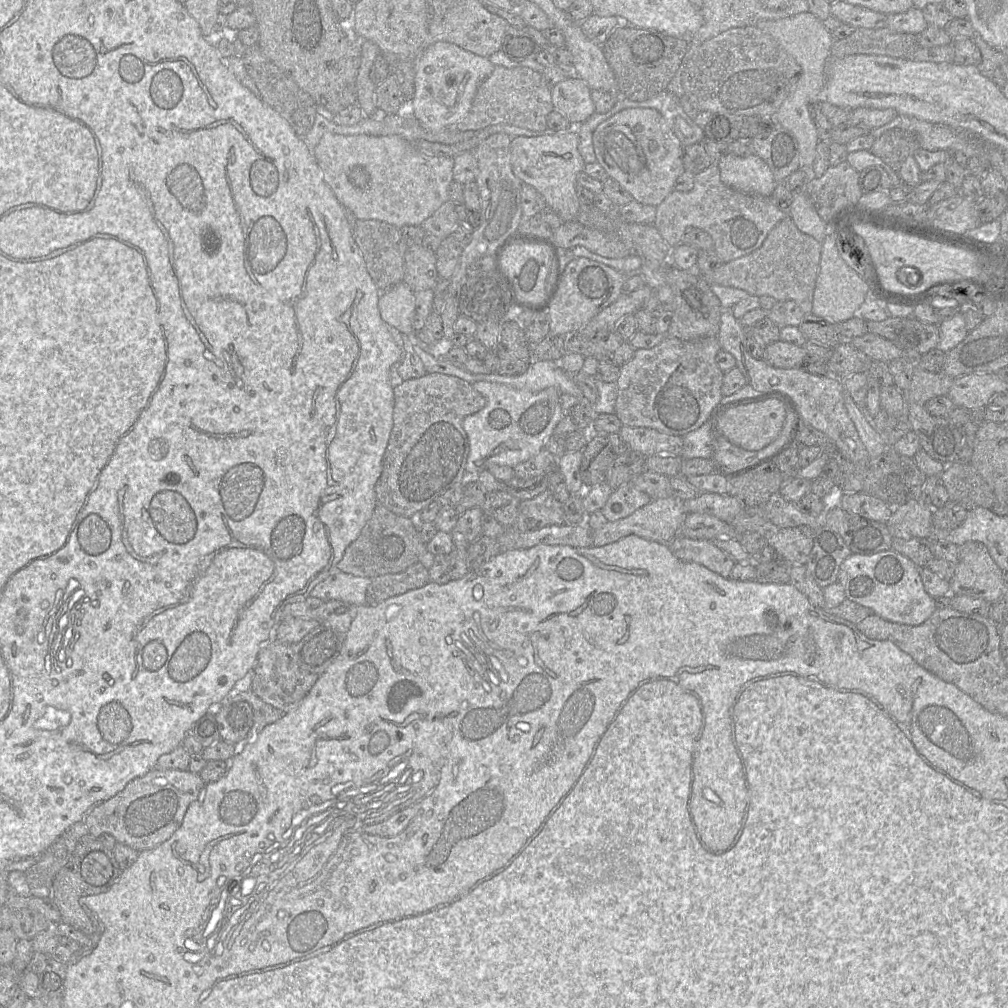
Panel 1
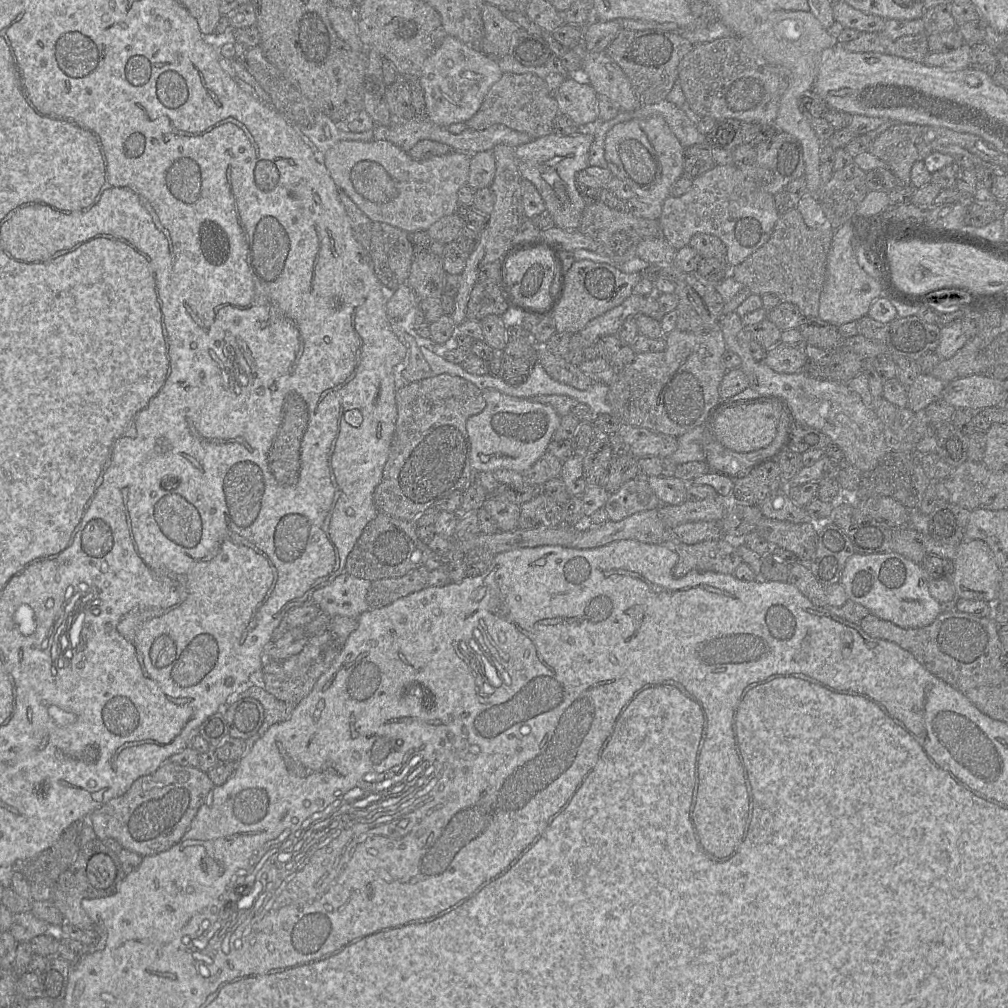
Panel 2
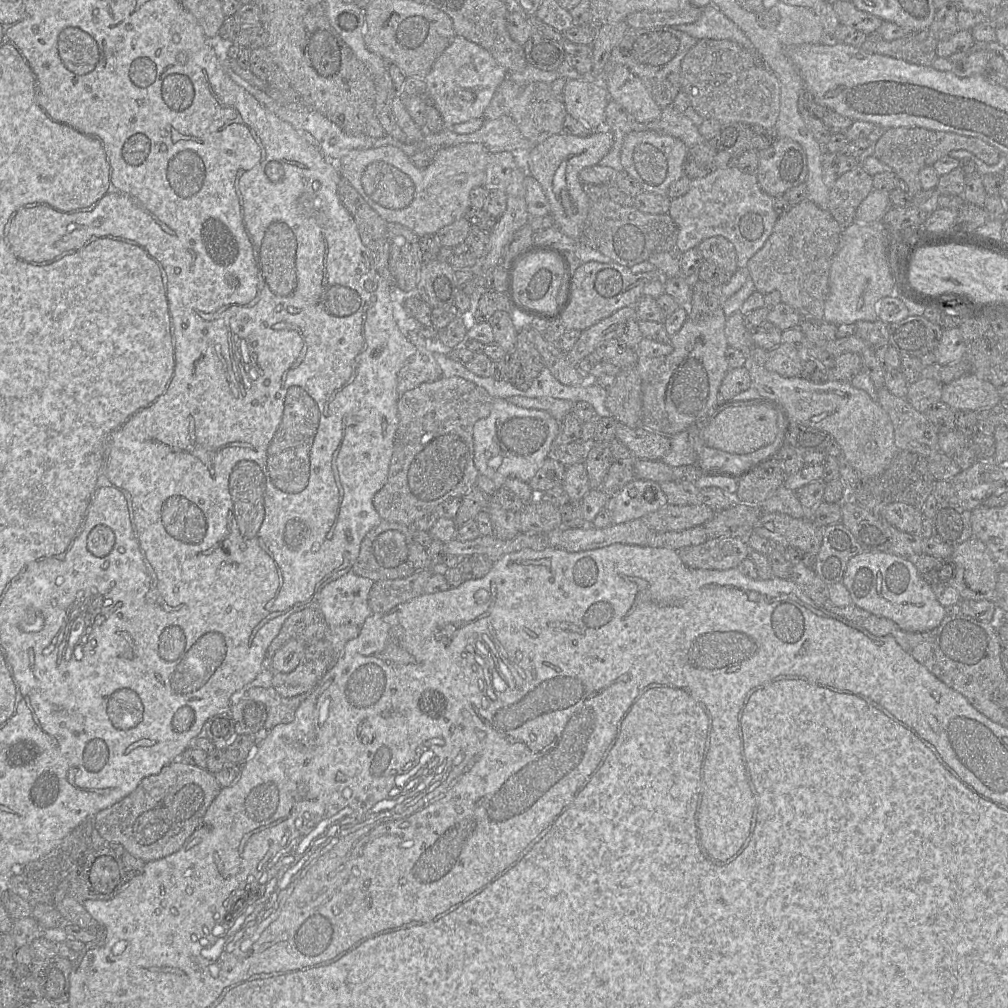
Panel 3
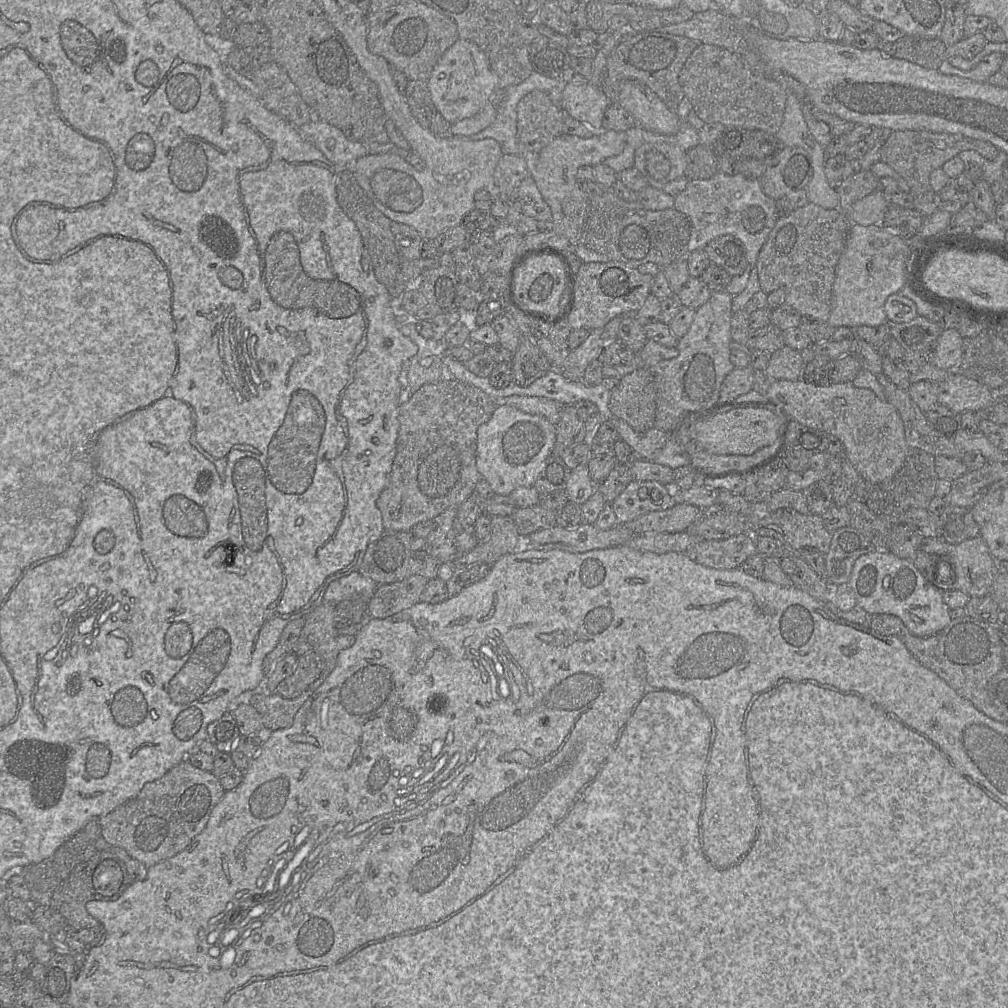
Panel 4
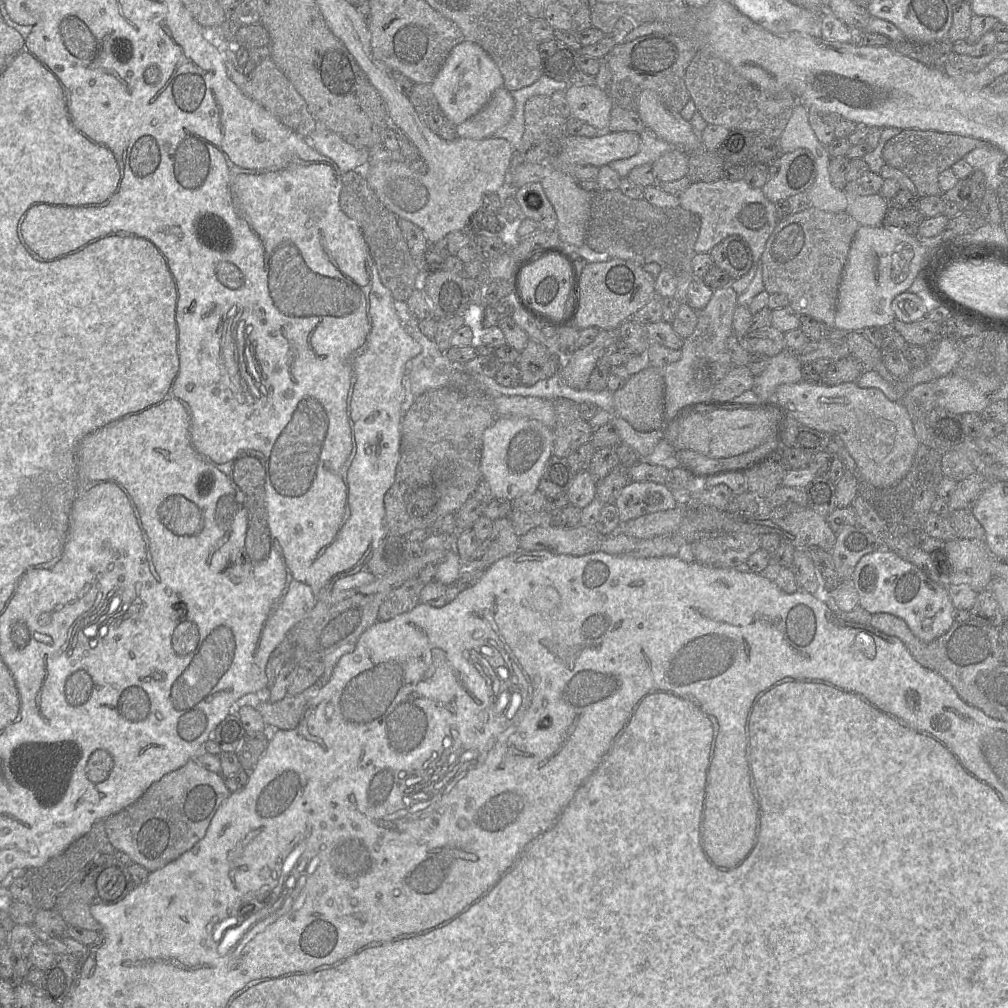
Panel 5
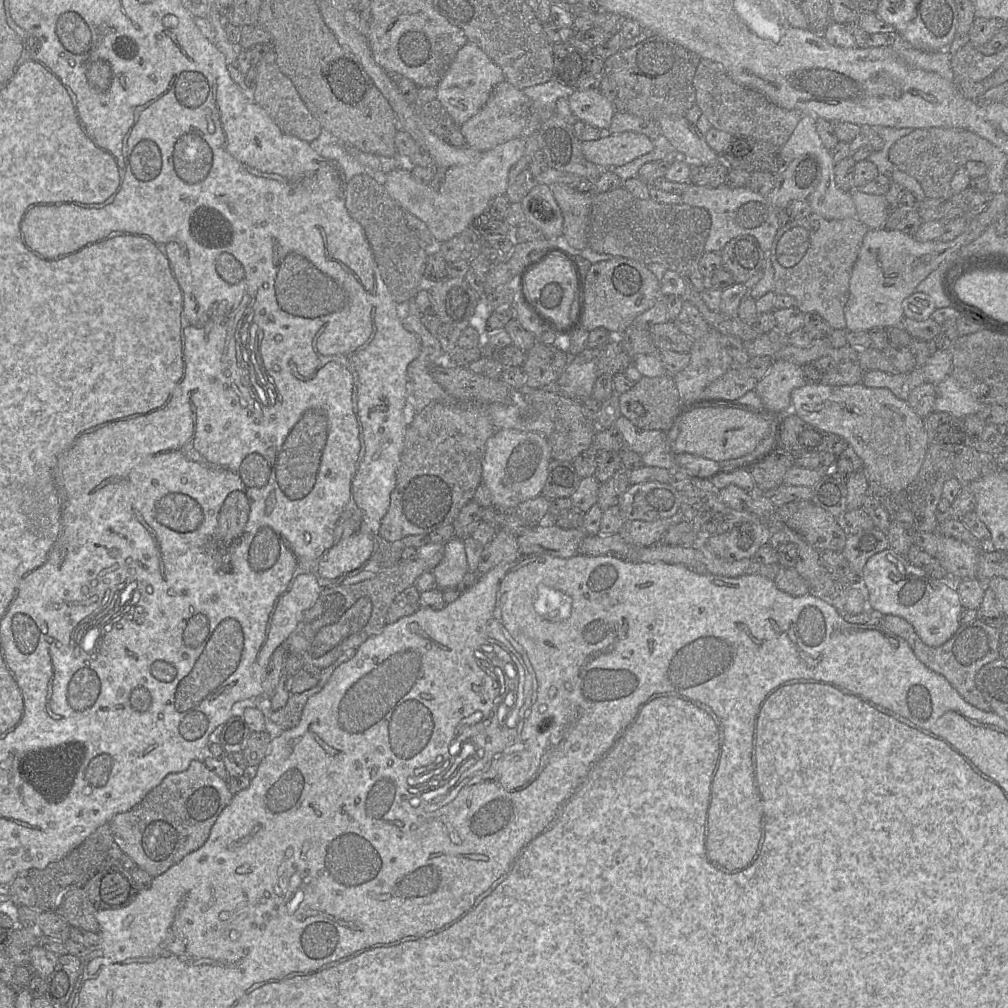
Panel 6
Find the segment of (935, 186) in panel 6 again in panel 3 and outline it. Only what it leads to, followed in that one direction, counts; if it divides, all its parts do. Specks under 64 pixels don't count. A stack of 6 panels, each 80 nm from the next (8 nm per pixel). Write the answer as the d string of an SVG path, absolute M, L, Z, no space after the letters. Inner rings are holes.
M889 128L876 141L873 156L892 169L902 182L904 189L914 196L922 190L919 172L942 157L948 156L953 150L965 150L974 154L988 165L998 163L1001 153L990 144L974 137L962 136L951 132L939 132L924 128Z

